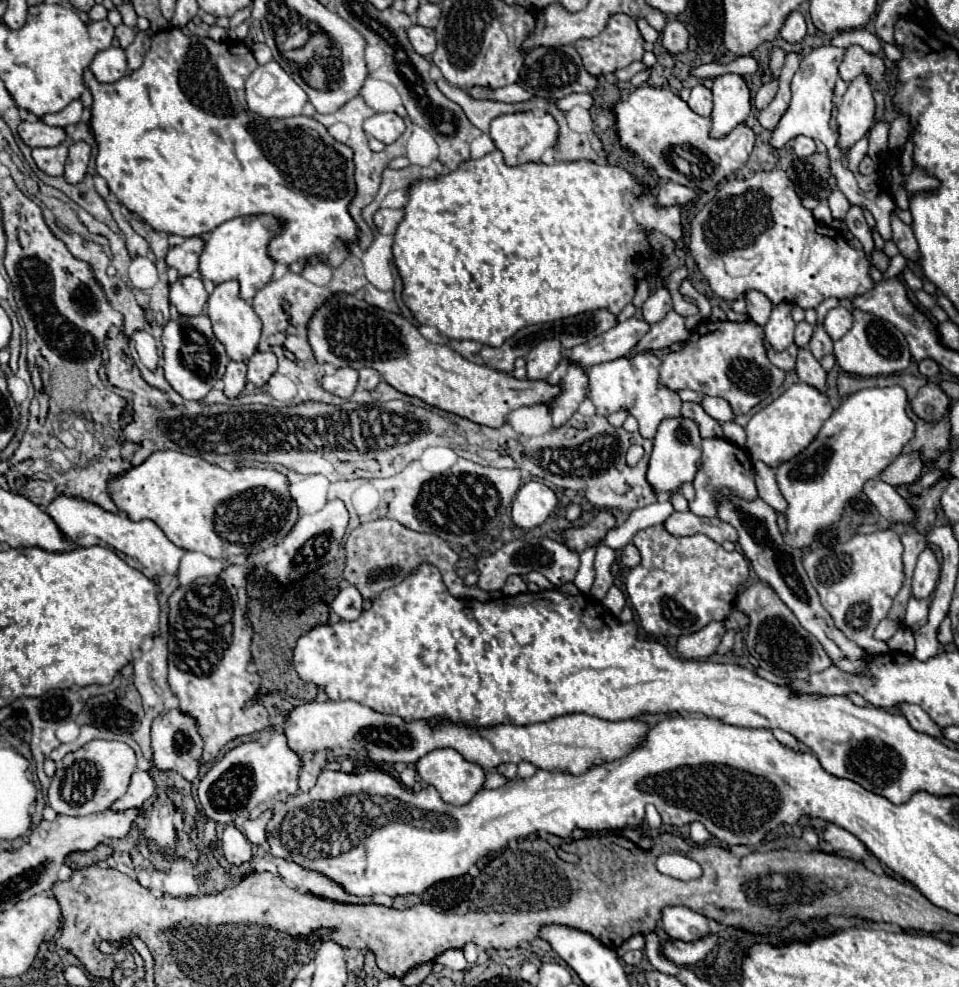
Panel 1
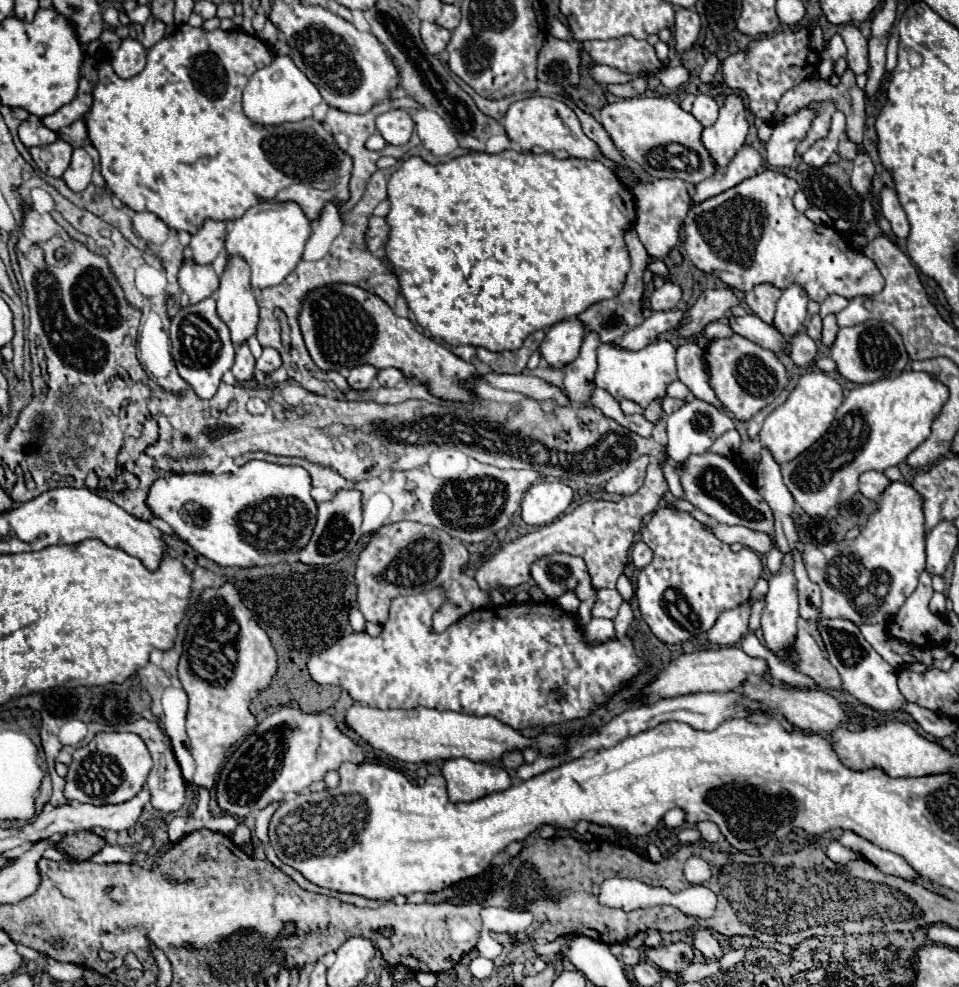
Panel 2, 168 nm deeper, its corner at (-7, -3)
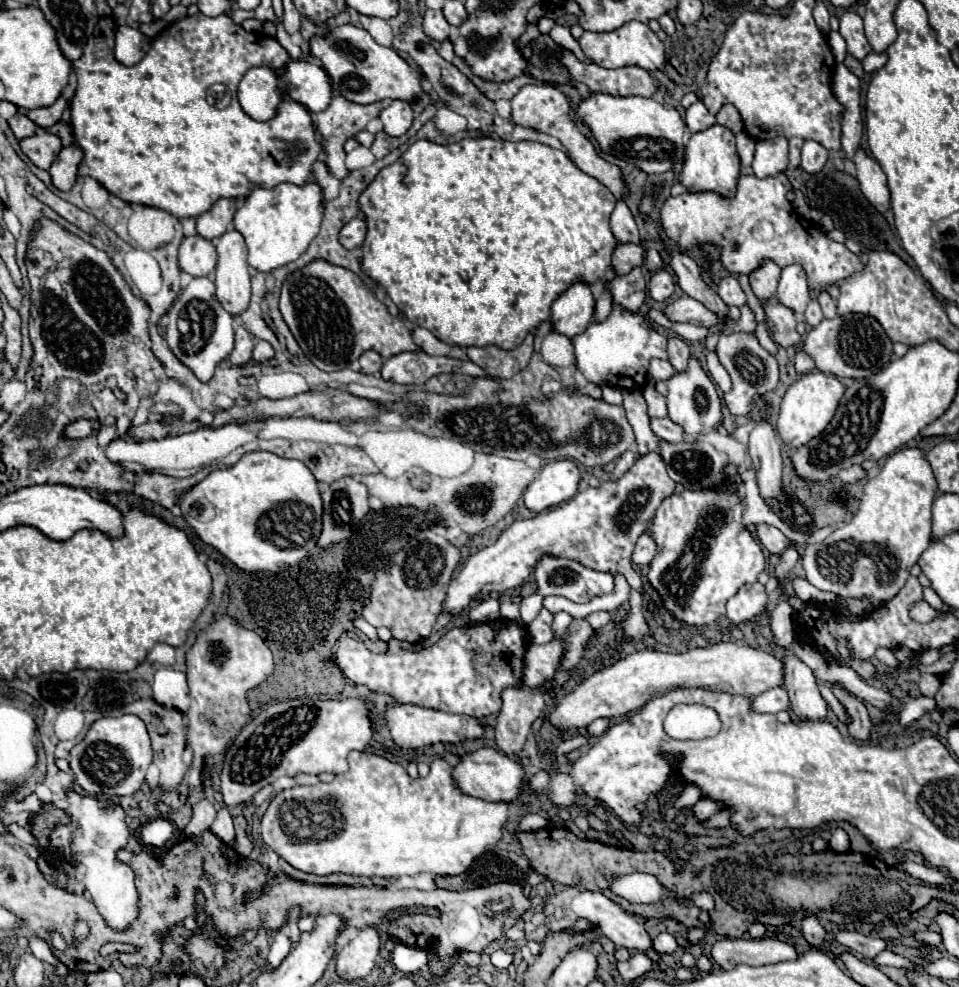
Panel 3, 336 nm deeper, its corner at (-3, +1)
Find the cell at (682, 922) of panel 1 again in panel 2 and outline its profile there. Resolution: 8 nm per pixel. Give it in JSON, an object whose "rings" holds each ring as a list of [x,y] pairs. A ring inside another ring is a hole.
{"rings":[[[692,926],[690,928],[692,936],[694,936],[694,948],[700,950],[706,958],[722,958],[722,948],[718,944],[718,940],[712,936],[712,932],[708,928],[700,928],[700,926]]]}

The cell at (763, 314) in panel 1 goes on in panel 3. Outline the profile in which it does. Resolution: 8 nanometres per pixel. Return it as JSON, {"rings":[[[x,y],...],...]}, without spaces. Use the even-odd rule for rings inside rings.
{"rings":[[[764,260],[756,272],[750,274],[750,286],[760,300],[770,300],[776,294],[780,280],[780,266],[774,260]]]}

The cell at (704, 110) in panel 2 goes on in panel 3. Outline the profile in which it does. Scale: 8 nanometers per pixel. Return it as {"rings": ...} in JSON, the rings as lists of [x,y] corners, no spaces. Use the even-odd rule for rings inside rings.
{"rings":[[[698,100],[696,104],[692,104],[688,110],[686,110],[686,126],[692,134],[696,132],[702,132],[706,128],[710,128],[712,124],[716,124],[716,118],[706,110],[706,106]]]}

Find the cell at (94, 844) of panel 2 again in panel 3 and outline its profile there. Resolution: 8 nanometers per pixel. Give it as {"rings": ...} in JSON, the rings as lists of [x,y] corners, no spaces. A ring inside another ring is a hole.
{"rings":[[[42,804],[40,810],[34,812],[34,816],[30,820],[30,832],[38,840],[40,850],[48,848],[48,834],[58,822],[68,824],[68,816],[64,814],[64,810],[56,808],[54,804]]]}

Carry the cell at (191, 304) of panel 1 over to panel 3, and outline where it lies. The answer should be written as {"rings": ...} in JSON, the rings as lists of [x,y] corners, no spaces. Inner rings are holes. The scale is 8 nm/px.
{"rings":[[[194,234],[182,240],[180,244],[180,270],[192,276],[208,276],[216,268],[216,248],[210,240]]]}

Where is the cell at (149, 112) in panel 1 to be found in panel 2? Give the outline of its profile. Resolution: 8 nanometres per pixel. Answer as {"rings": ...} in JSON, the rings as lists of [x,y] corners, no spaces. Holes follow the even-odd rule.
{"rings":[[[182,24],[180,30],[176,30],[174,34],[170,34],[168,38],[160,40],[156,46],[150,48],[148,52],[148,64],[146,68],[134,76],[134,78],[128,78],[128,80],[122,80],[114,74],[112,66],[108,60],[102,60],[98,64],[98,84],[94,88],[94,104],[86,116],[86,126],[88,126],[88,136],[94,144],[94,148],[100,152],[100,172],[106,180],[106,186],[132,210],[136,212],[152,212],[156,216],[160,216],[160,220],[164,220],[164,224],[168,224],[168,228],[172,230],[184,230],[184,232],[190,232],[190,234],[196,234],[202,224],[206,220],[236,220],[240,218],[248,208],[256,206],[260,200],[274,200],[276,194],[278,194],[278,200],[280,202],[286,202],[286,200],[294,200],[300,204],[302,212],[308,216],[310,222],[318,220],[324,206],[328,202],[332,204],[342,204],[348,200],[350,196],[350,190],[348,190],[348,182],[350,182],[350,172],[352,172],[352,158],[342,152],[338,148],[338,144],[334,142],[332,134],[326,132],[322,128],[320,122],[316,122],[314,118],[306,118],[302,122],[286,122],[286,124],[278,124],[278,126],[260,126],[252,120],[248,120],[248,116],[242,112],[242,90],[244,86],[248,84],[250,76],[258,70],[258,68],[264,68],[272,62],[274,58],[274,50],[264,44],[262,40],[258,40],[256,36],[250,36],[246,32],[240,32],[236,34],[236,30],[230,30],[230,32],[224,32],[224,30],[214,30],[214,32],[204,32],[202,28],[192,28],[190,24]]]}

